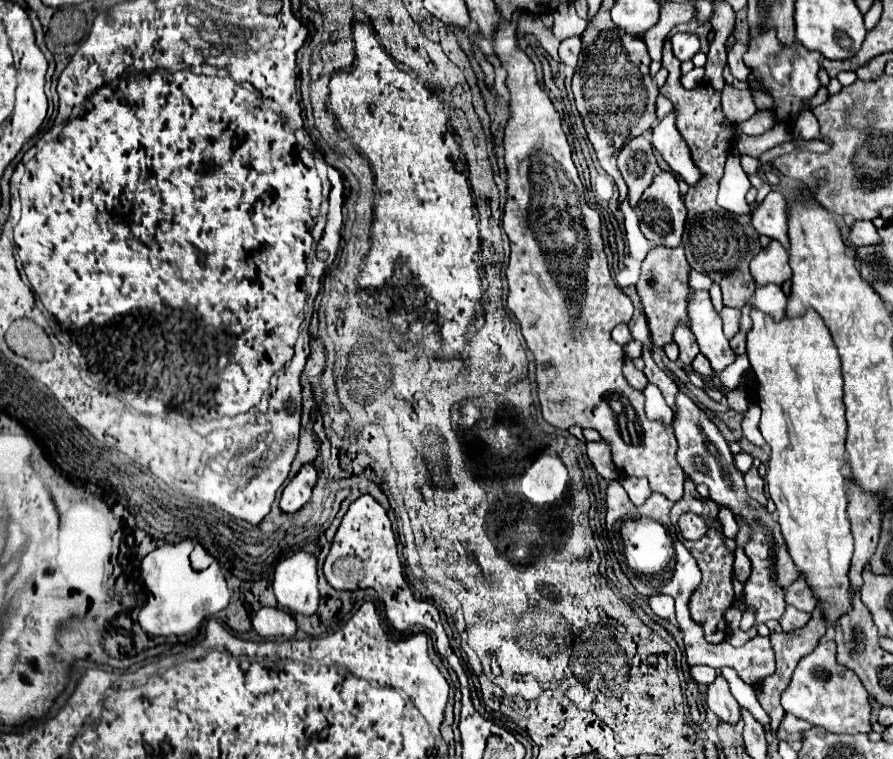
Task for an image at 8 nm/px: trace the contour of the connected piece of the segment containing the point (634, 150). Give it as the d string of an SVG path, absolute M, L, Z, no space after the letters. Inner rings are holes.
M646 136L632 138L618 156L620 172L628 184L628 198L630 204L636 206L642 192L648 188L650 180L658 172L658 162L652 150L652 144Z

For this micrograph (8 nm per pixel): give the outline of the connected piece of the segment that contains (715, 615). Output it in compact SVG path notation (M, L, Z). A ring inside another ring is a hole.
M710 528L706 530L706 534L700 540L682 540L682 544L688 548L688 552L696 558L698 568L702 570L702 582L700 586L694 590L694 594L690 596L688 602L688 610L692 620L696 620L702 630L704 630L704 638L712 644L720 644L724 640L728 632L728 623L724 619L724 612L732 606L734 602L734 586L732 586L732 564L734 564L734 552L726 548L724 544L724 536L720 530Z

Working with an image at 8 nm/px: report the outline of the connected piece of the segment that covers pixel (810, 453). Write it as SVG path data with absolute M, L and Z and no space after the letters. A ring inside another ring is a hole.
M752 308L750 318L752 328L746 332L746 354L752 372L758 378L758 402L762 408L760 432L772 446L764 480L776 504L778 522L786 538L790 556L804 574L814 594L820 598L826 620L834 622L842 612L850 608L850 580L846 578L846 570L850 568L850 556L854 550L850 522L846 516L846 480L842 474L842 468L846 464L846 420L842 402L840 356L826 324L812 308L808 308L804 316L784 316L782 320L774 320L770 314Z

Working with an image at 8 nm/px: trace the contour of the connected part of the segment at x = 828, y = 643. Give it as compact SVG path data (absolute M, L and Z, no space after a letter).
M822 638L818 648L798 662L792 682L782 694L782 706L788 714L834 734L872 732L868 692L854 672L836 662L836 644L832 638Z

